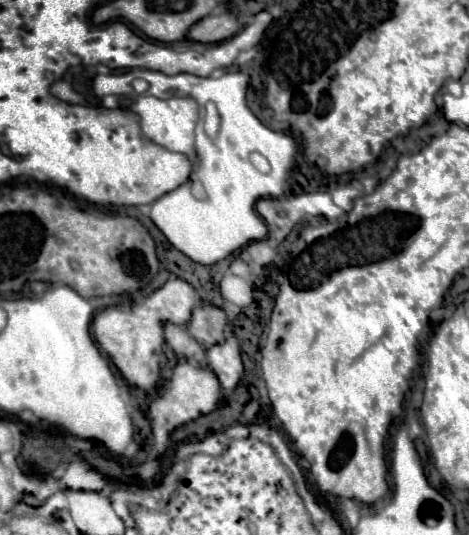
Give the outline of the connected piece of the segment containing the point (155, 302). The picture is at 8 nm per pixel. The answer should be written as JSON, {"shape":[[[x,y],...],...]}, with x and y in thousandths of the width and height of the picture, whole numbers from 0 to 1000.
{"shape":[[[380,518],[358,521],[303,566],[277,570],[264,581],[260,574],[226,574],[222,581],[213,581],[196,604],[200,630],[213,641],[213,649],[235,664],[235,671],[277,720],[290,720],[299,727],[324,727],[341,705],[333,660],[341,660],[350,645],[350,604],[397,607],[405,600],[414,566],[418,566],[418,540],[405,529]]]}

